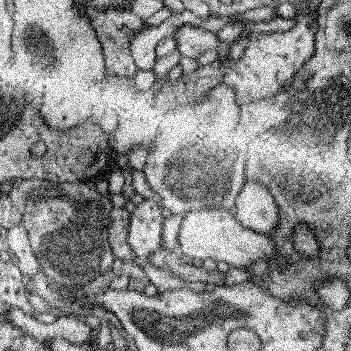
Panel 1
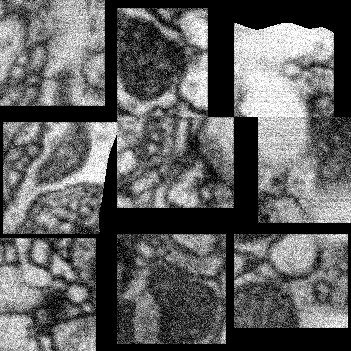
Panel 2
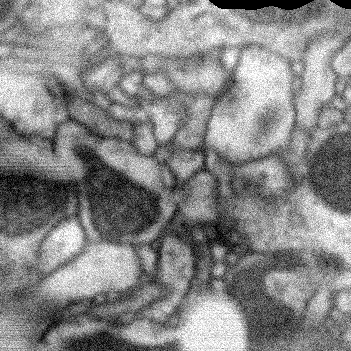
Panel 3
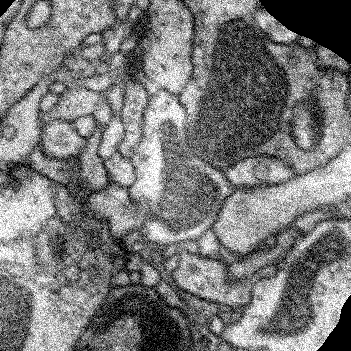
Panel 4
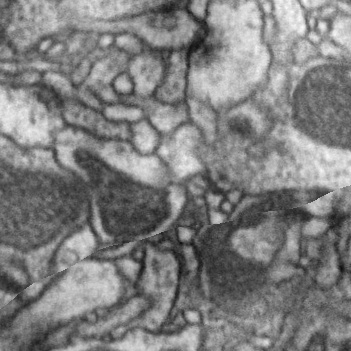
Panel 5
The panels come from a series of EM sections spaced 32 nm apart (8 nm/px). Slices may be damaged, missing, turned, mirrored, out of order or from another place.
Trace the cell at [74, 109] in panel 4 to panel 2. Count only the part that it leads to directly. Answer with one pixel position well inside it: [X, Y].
[184, 193]

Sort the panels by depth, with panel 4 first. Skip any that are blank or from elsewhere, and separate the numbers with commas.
4, 5, 3, 1, 2

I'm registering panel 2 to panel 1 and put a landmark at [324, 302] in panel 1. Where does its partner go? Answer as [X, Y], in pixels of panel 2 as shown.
[324, 114]

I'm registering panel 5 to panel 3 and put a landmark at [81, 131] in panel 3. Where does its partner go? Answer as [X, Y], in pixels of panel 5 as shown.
[81, 137]

